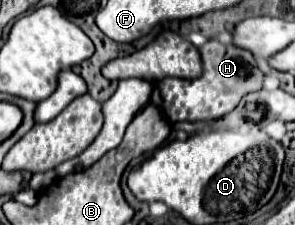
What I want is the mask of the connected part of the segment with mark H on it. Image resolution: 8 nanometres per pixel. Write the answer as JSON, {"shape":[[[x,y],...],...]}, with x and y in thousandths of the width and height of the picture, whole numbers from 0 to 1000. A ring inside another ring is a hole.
{"shape":[[[705,178],[685,213],[685,293],[692,329],[664,356],[610,356],[610,347],[556,347],[529,373],[529,409],[549,444],[549,507],[576,542],[678,542],[678,533],[732,533],[759,507],[786,498],[820,427],[841,409],[868,409],[888,391],[888,311],[875,302],[861,249],[841,222],[820,222],[786,196],[746,196],[739,178]]]}

